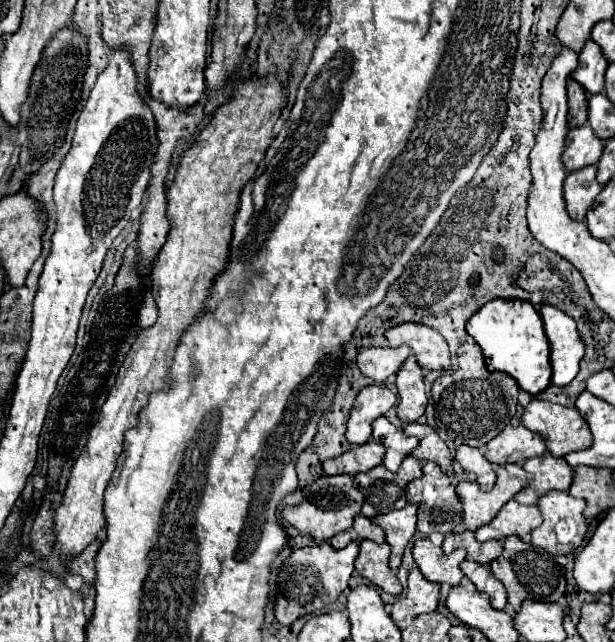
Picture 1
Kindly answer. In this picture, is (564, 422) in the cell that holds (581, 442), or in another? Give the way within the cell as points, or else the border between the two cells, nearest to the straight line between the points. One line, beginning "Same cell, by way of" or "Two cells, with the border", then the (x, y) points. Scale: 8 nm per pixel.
Same cell, by way of (572, 434)

